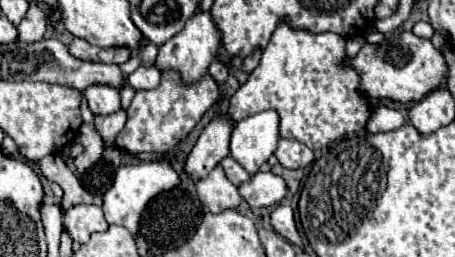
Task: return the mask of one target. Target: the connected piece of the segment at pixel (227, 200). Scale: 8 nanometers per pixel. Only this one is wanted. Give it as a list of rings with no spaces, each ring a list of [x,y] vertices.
[[[216,166],[206,178],[198,180],[198,198],[200,202],[212,212],[218,214],[220,210],[238,208],[242,198],[238,194],[238,188],[224,176],[222,168]]]

